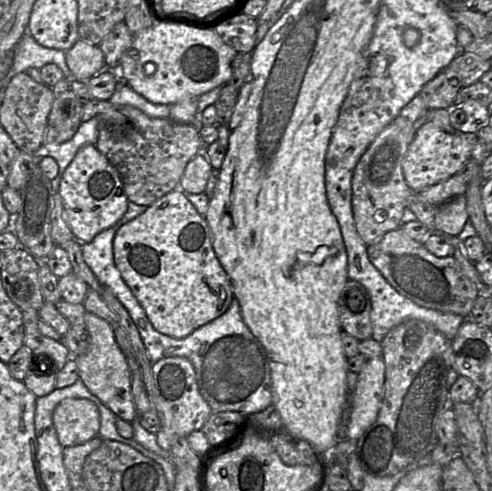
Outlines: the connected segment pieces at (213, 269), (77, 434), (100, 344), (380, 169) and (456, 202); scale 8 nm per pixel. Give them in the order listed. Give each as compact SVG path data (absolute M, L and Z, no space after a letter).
M182 190L165 194L133 220L122 225L113 239L114 262L148 319L158 332L181 339L218 318L234 298L229 277L212 247L211 230Z
M63 399L55 407L52 419L63 448L83 444L99 434L99 411L88 399Z
M85 312L85 329L88 332L86 350L74 358L79 378L90 393L97 397L117 418L132 422L137 415L131 392L130 370L125 355L118 346L109 323L102 318Z
M398 115L377 135L354 169L352 213L357 232L367 246L377 243L386 233L402 224L404 209L414 193L404 179L402 163L416 132L411 122Z
M460 195L439 206L434 221L438 233L457 236L468 219L466 198Z

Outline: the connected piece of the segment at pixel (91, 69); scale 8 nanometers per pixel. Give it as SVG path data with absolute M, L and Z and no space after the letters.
M79 39L65 51L66 63L73 79L87 81L106 68L100 47Z

